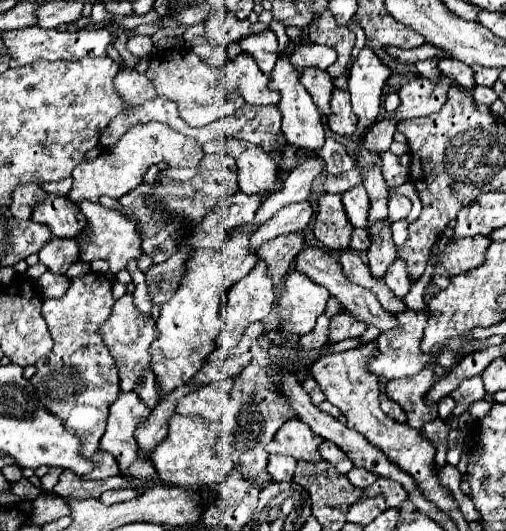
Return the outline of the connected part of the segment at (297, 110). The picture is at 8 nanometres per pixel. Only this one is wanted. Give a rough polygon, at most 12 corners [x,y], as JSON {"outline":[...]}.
{"outline":[[286,55],[276,61],[270,87],[282,111],[282,131],[300,149],[324,145],[318,107]]}

